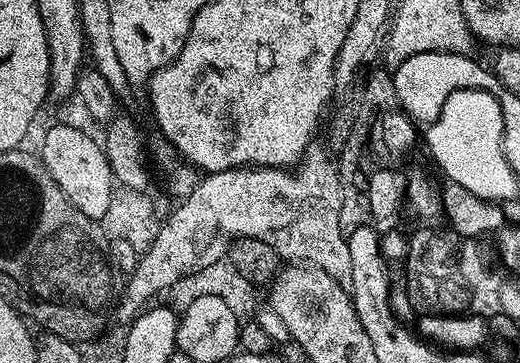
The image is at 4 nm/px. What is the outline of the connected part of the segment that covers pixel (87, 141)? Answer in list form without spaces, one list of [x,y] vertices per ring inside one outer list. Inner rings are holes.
[[[51,126],[43,138],[41,157],[57,188],[61,188],[65,196],[69,196],[74,206],[81,208],[85,216],[103,219],[105,212],[109,212],[109,204],[117,190],[104,147],[75,126]]]

